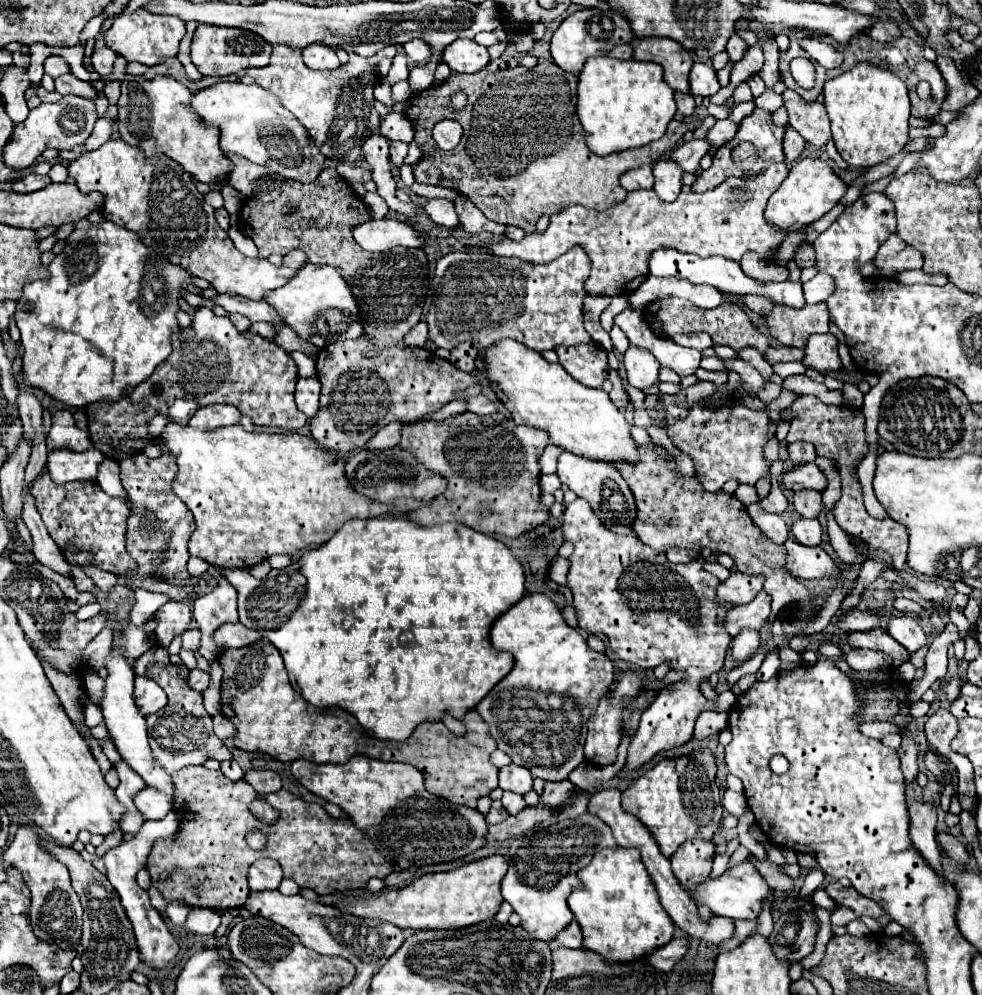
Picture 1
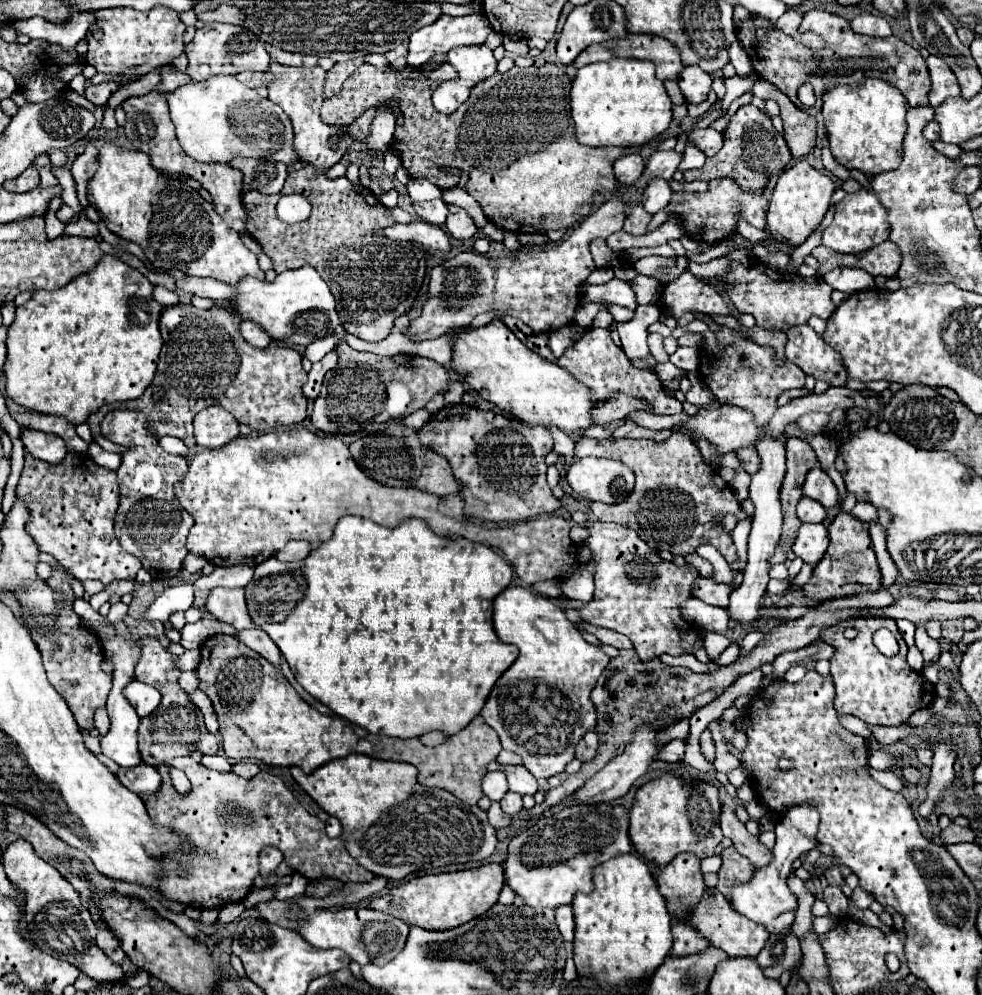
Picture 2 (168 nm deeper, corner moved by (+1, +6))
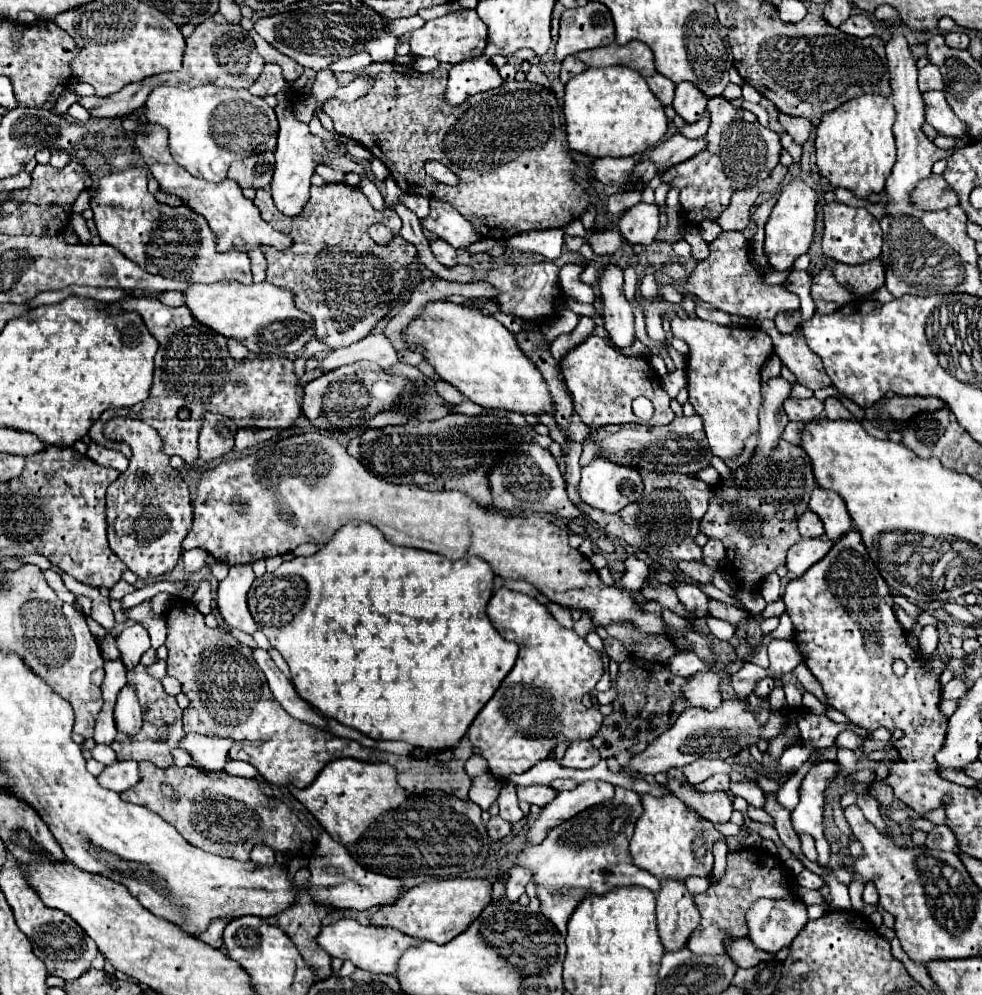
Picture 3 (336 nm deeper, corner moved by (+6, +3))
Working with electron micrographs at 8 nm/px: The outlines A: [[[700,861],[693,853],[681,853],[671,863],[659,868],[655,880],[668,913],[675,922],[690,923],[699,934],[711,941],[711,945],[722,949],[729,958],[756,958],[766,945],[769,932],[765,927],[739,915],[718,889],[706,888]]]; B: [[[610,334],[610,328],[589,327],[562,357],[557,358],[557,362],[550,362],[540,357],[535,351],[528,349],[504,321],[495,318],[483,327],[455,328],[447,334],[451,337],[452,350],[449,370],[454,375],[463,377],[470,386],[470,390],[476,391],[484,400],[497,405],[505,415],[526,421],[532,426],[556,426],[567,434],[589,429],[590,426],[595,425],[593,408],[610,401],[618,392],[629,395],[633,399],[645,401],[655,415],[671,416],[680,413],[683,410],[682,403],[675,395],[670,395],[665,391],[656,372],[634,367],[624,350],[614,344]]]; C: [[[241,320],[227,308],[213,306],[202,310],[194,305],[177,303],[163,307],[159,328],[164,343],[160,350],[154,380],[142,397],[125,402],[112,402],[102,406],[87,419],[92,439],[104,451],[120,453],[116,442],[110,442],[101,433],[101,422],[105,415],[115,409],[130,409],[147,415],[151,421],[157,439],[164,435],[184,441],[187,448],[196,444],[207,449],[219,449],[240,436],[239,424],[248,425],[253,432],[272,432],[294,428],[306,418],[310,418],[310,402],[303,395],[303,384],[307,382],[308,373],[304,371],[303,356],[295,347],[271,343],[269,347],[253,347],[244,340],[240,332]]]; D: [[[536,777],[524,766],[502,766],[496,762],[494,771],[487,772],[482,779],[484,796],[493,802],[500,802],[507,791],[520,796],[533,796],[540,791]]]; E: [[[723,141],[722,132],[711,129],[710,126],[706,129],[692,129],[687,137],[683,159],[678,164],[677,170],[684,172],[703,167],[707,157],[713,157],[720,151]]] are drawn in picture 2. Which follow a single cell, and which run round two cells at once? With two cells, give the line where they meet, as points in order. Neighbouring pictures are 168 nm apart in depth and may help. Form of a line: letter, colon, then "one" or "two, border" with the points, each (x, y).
A: two, border (707, 890), (684, 918), (685, 921)
B: two, border (556, 362), (590, 392), (590, 397), (595, 405)
C: two, border (239, 423), (222, 406), (206, 406), (193, 418), (192, 434), (196, 443)
D: two, border (494, 771), (501, 770), (504, 773), (509, 789)
E: two, border (687, 140), (697, 148), (706, 157)

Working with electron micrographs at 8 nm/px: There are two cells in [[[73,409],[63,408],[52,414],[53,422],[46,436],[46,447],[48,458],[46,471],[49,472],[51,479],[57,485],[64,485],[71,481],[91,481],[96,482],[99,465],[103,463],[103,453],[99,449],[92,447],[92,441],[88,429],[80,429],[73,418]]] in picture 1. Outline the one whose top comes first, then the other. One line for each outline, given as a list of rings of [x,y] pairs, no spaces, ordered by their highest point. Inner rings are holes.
[[[63,408],[52,414],[53,422],[46,436],[48,451],[70,449],[70,451],[87,451],[92,447],[88,429],[80,429],[73,418],[73,409]]]
[[[91,447],[87,451],[70,451],[70,449],[55,449],[48,451],[46,471],[57,485],[71,481],[96,482],[99,465],[103,463],[103,453]]]

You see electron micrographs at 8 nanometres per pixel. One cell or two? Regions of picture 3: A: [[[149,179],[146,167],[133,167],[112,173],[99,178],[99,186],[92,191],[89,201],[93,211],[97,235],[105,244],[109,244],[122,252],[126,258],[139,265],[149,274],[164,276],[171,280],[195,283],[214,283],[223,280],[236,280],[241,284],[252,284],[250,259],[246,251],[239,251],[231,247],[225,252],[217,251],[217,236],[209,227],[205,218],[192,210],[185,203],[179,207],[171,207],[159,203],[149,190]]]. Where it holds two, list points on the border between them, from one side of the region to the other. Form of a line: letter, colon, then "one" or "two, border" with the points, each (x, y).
A: one

